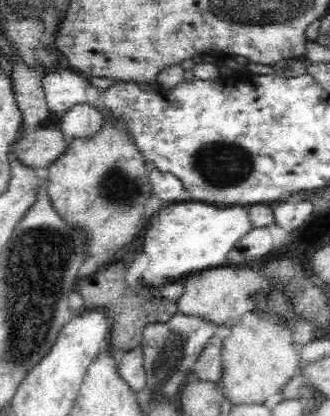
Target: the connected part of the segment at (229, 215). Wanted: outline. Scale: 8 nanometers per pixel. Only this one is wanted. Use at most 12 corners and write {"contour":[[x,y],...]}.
{"contour":[[162,206],[142,286],[221,268],[252,229],[246,207]]}

